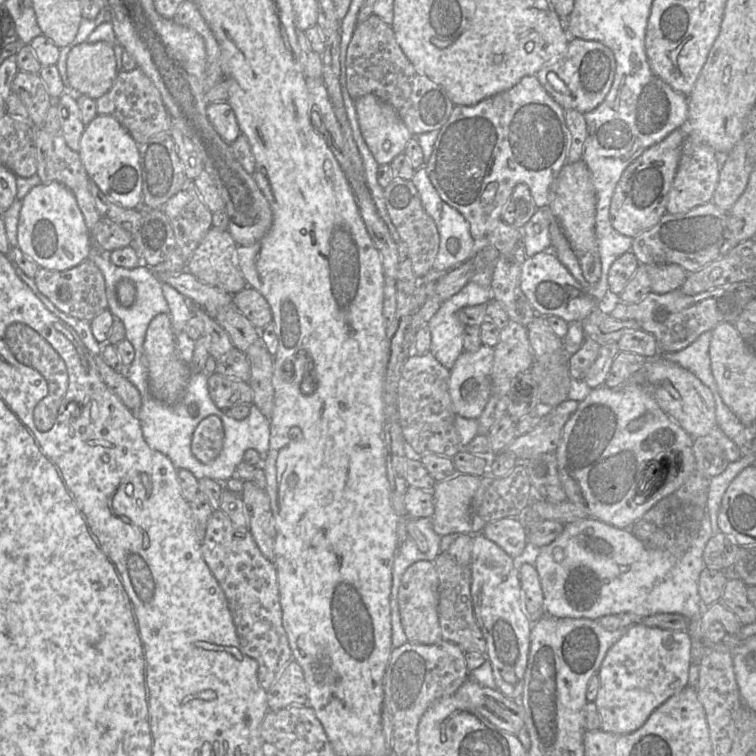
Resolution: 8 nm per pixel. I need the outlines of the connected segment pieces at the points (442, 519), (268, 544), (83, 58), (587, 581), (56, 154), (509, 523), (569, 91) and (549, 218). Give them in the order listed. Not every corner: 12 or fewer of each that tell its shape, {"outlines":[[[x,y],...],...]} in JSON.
{"outlines":[[[455,474],[433,487],[433,530],[471,532],[481,477]],[[243,481],[250,533],[274,562],[276,531],[268,494]],[[83,42],[67,56],[71,90],[97,100],[118,70],[113,45]],[[707,511],[682,557],[591,517],[537,551],[545,614],[688,619],[707,639],[698,582]],[[35,128],[36,174],[75,196],[87,229],[101,216],[78,152]],[[501,518],[482,533],[512,559],[528,545],[522,518]],[[571,38],[535,76],[563,109],[587,113],[614,80],[604,44]],[[539,208],[522,228],[526,257],[551,250],[556,219]]]}

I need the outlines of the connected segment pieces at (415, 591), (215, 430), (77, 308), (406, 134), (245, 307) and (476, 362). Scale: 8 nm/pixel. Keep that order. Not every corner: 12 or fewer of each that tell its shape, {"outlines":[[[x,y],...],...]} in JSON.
{"outlines":[[[418,561],[398,590],[407,641],[442,640],[434,562]],[[217,415],[204,418],[191,450],[202,463],[220,454],[224,427]],[[91,259],[40,268],[38,290],[68,316],[108,309],[104,276]],[[374,94],[354,100],[362,137],[379,165],[402,154],[412,134]],[[250,286],[233,304],[259,331],[272,322],[268,302]],[[494,349],[464,351],[450,369],[456,415],[478,419],[492,396]]]}

